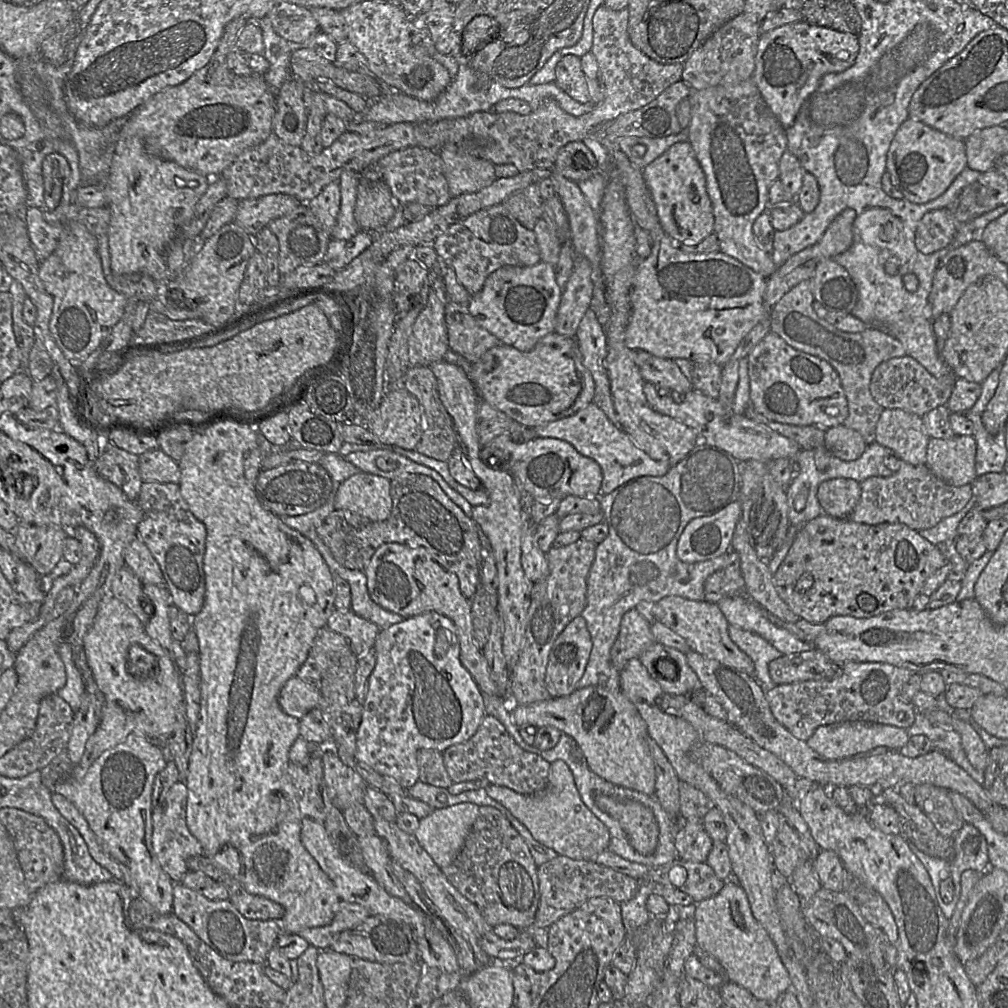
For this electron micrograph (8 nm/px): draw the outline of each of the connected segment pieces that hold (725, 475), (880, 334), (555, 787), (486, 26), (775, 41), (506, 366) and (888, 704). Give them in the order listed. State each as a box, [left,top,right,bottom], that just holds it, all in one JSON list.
[[577,443,742,690],[769,280,907,445],[487,760,610,860],[461,16,501,54],[752,21,859,129],[469,332,595,428],[765,662,916,741]]

